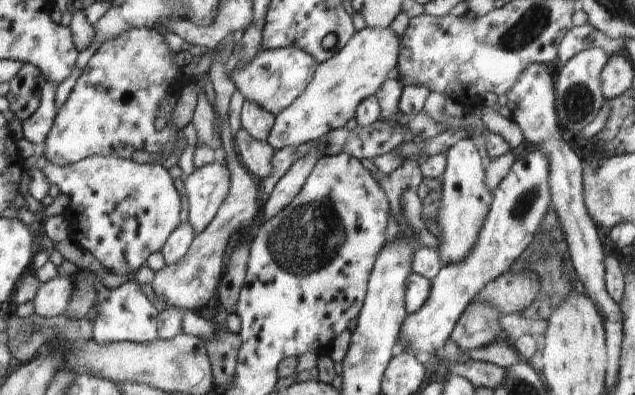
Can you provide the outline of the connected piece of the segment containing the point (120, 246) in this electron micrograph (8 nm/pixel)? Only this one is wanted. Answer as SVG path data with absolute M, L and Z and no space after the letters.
M90 156L72 165L41 162L40 167L49 184L57 185L61 194L69 196L69 205L63 216L70 223L71 241L89 251L111 274L137 272L151 254L161 252L167 239L181 224L181 196L168 170L162 165L139 165L116 156Z

